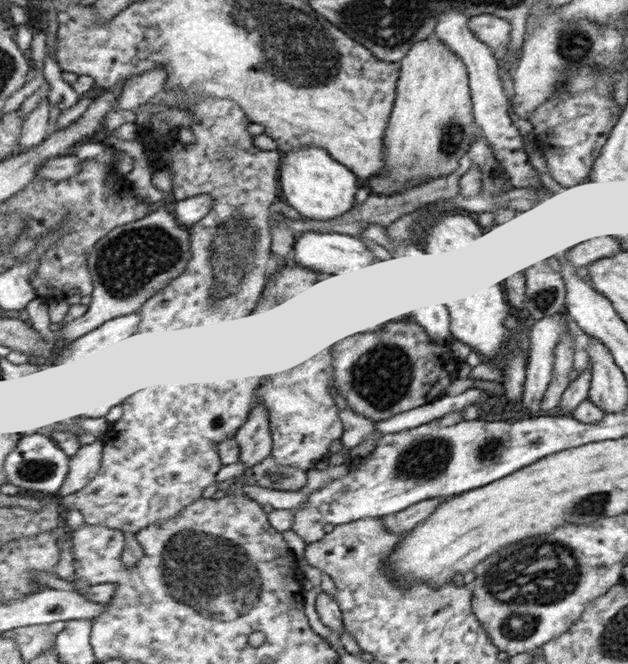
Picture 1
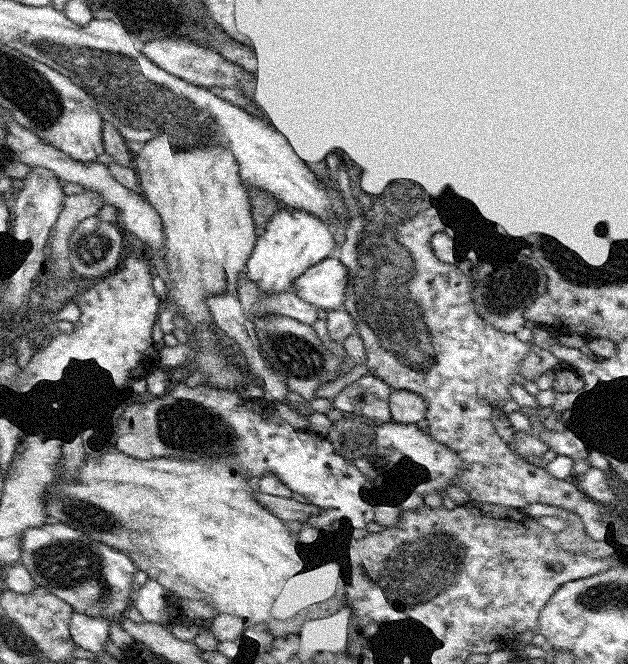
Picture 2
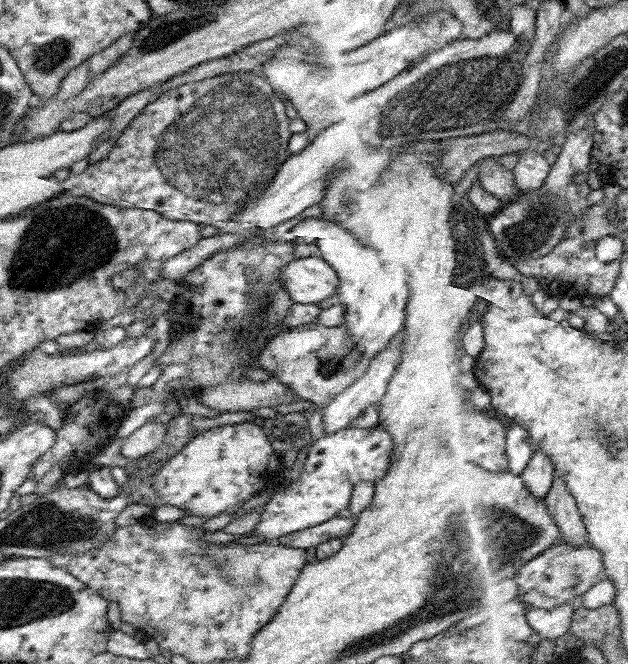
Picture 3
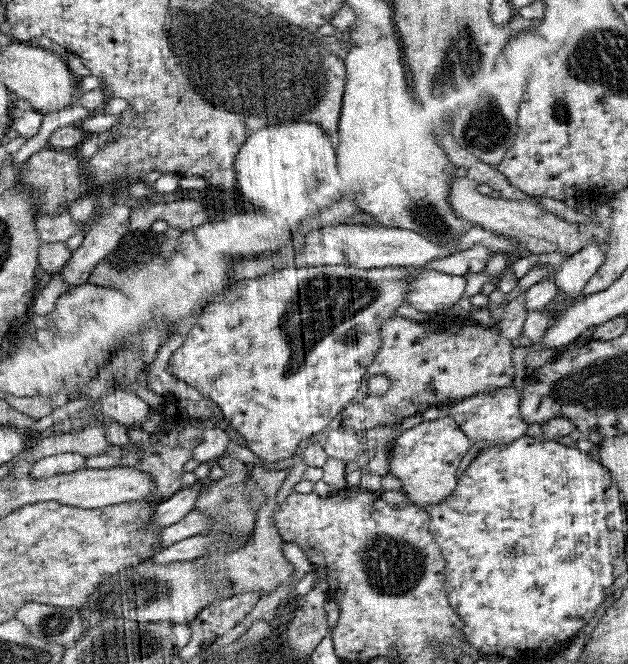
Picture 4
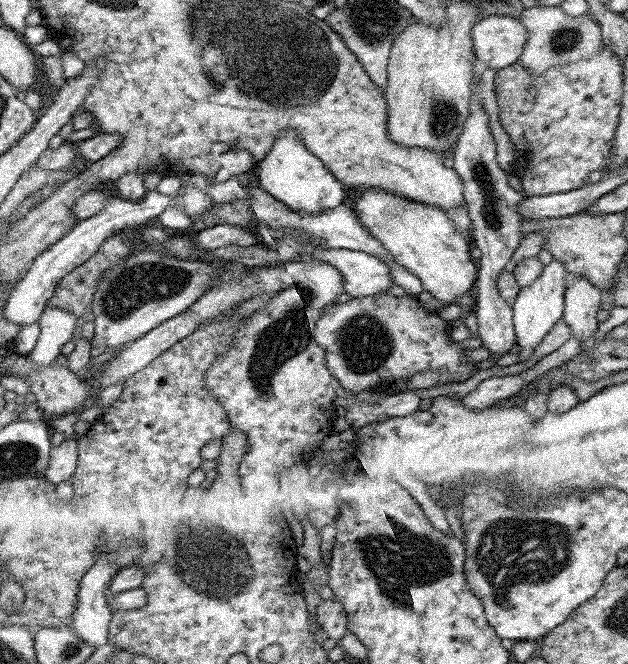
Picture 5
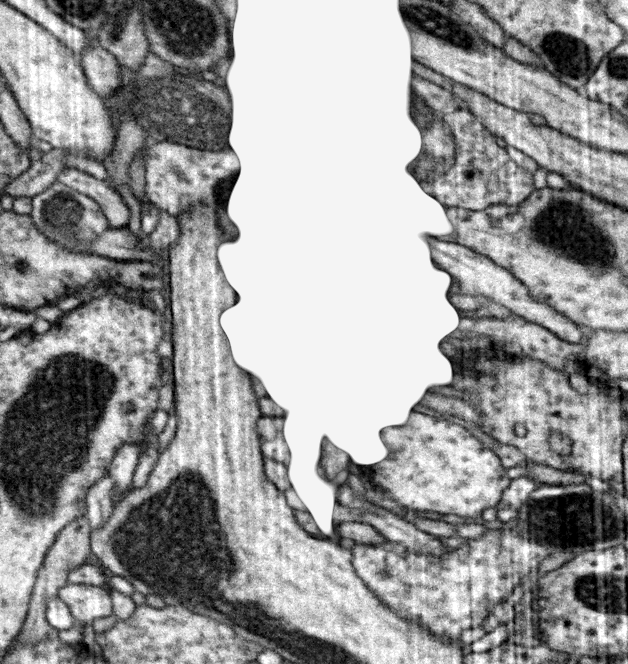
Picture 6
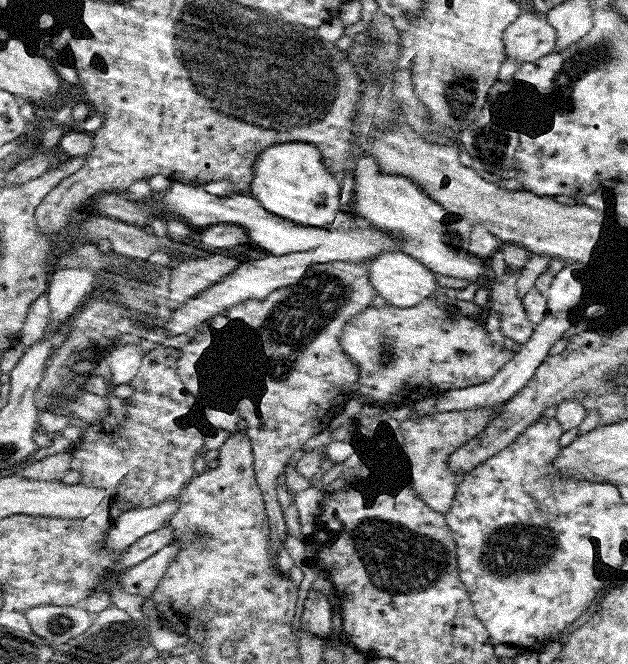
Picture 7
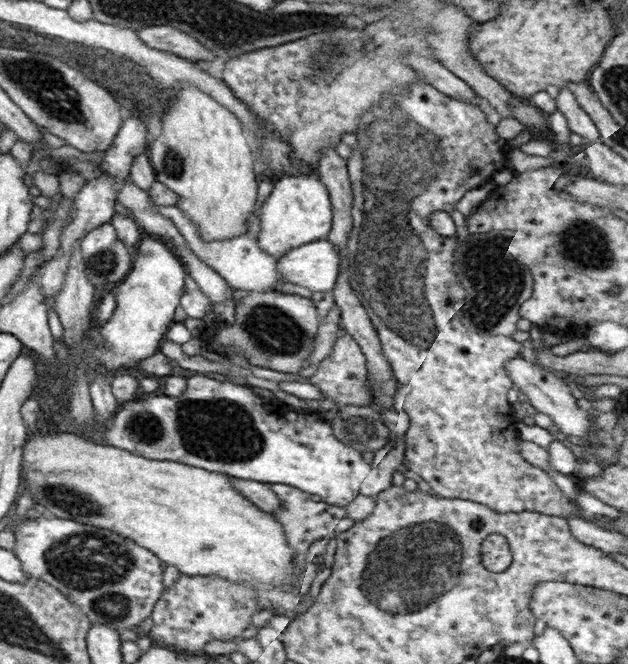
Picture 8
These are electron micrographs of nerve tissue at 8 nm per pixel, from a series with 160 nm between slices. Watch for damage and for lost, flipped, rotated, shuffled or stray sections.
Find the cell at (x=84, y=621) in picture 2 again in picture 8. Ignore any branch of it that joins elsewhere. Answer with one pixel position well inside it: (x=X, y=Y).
(x=102, y=645)

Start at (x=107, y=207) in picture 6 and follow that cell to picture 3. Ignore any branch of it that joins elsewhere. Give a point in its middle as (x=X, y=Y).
(x=533, y=169)

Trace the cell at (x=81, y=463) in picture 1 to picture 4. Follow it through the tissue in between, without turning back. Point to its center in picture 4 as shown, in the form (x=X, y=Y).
(x=63, y=463)

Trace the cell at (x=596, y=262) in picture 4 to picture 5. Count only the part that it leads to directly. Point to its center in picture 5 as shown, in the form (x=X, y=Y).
(x=539, y=307)

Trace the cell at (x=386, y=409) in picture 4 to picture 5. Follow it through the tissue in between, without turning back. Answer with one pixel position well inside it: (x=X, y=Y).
(x=371, y=341)

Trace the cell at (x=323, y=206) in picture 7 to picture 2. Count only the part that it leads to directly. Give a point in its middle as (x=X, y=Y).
(x=289, y=242)

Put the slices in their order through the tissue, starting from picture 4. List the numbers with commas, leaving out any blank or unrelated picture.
4, 7, 5, 1, 8, 2, 3, 6

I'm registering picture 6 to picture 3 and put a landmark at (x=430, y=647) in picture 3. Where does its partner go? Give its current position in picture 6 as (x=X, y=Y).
(x=213, y=637)

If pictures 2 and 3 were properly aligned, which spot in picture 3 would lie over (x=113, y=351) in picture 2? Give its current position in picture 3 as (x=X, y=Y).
(x=522, y=358)

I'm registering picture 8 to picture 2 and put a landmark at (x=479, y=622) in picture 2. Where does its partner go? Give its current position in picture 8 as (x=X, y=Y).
(x=467, y=622)

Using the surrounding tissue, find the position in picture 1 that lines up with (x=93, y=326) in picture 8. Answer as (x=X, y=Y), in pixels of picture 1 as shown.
(x=544, y=347)

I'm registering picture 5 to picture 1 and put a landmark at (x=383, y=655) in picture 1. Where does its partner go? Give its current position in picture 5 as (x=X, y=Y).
(x=389, y=645)

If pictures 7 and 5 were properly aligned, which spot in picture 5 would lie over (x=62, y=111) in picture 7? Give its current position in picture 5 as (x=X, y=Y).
(x=66, y=115)

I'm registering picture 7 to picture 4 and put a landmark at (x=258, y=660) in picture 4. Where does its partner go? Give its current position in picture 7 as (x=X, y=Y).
(x=258, y=655)

